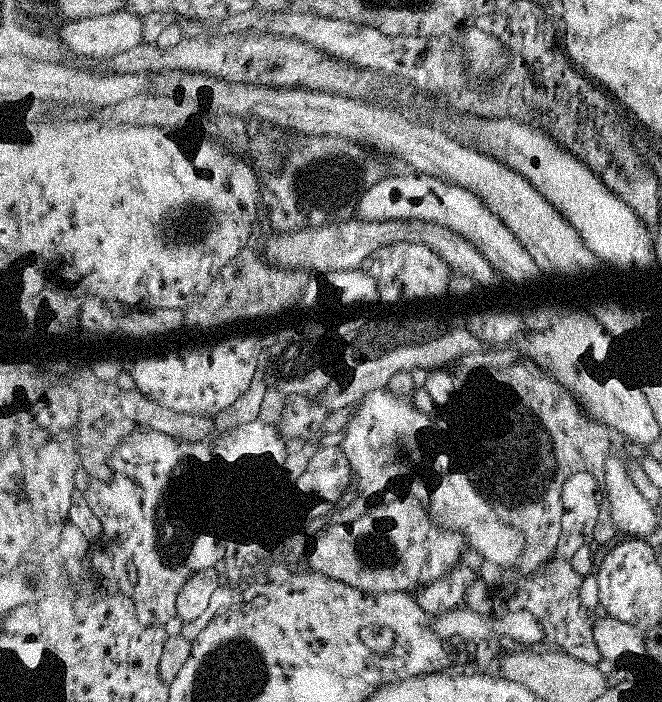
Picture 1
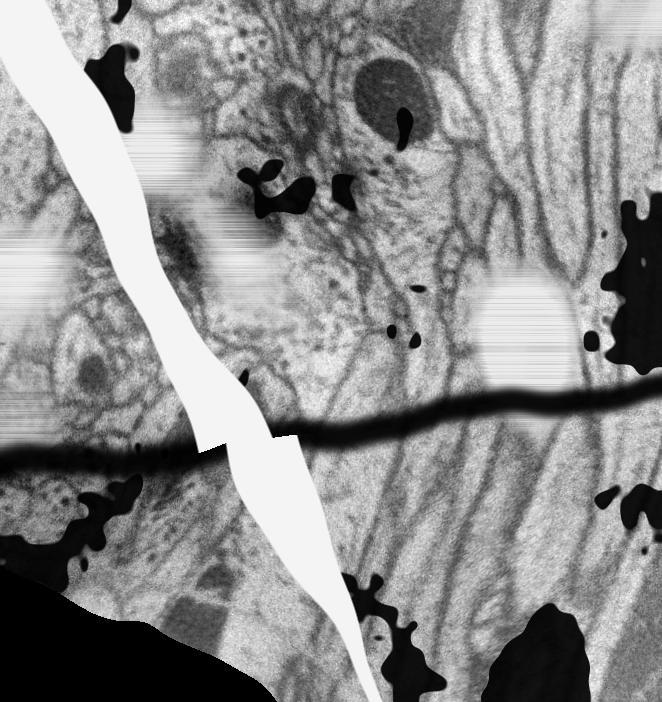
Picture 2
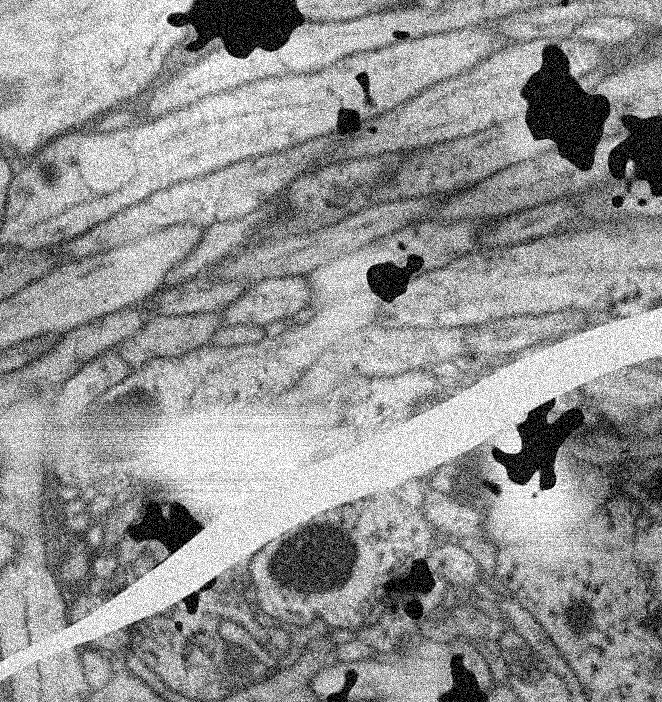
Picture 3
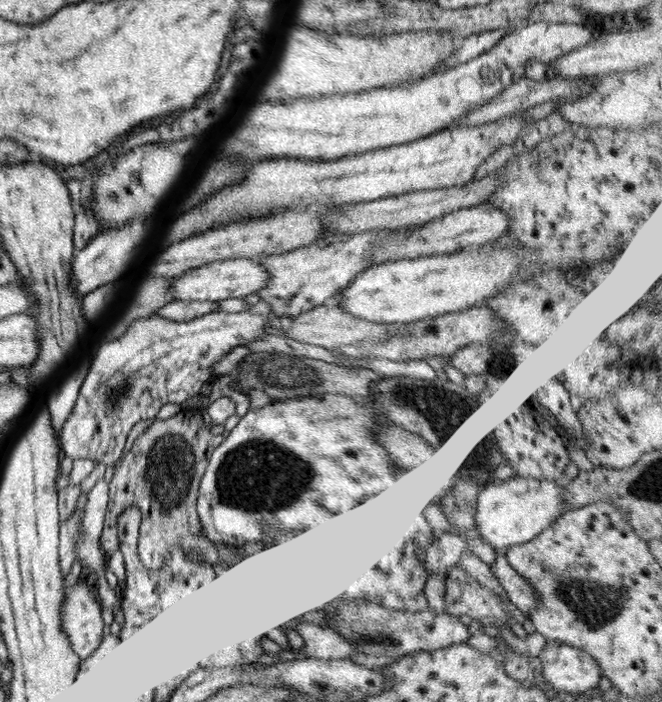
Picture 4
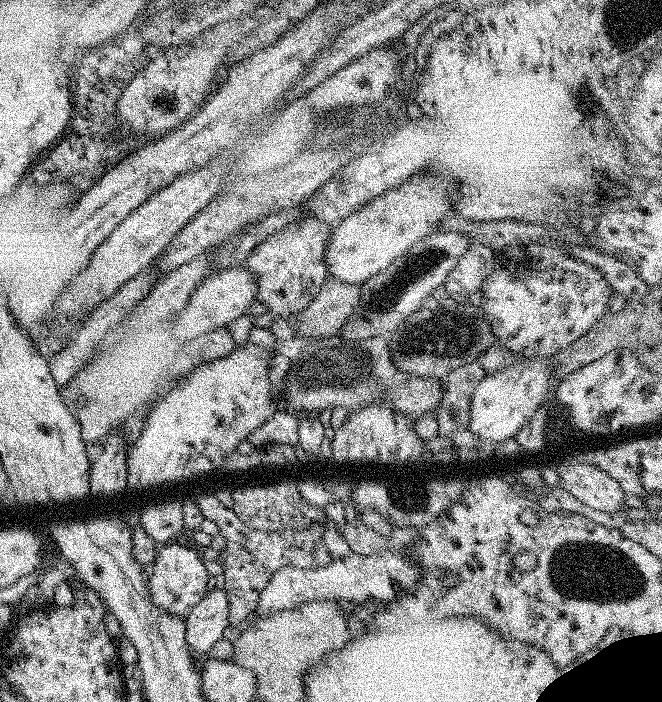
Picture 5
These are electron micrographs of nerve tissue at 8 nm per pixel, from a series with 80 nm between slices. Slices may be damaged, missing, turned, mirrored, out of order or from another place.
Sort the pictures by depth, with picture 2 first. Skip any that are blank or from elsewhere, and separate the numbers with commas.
2, 3, 4, 5, 1

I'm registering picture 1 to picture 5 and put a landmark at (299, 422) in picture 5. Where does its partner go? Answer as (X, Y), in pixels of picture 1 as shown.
(443, 364)

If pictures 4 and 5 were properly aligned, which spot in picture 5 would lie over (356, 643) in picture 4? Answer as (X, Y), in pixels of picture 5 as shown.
(401, 510)

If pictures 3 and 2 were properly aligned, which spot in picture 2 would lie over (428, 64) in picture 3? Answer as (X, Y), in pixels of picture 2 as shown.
(631, 462)

